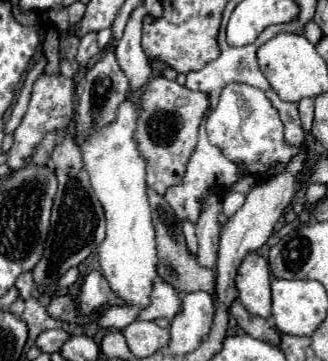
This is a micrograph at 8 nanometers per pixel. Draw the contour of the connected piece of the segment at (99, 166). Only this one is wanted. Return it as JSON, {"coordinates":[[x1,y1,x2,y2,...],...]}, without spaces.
{"coordinates":[[125,100,117,108,117,118,111,124,99,128,97,132,89,132,81,143,85,170,91,176,91,186,97,194,97,200,103,206,107,221,105,240,99,246,101,272,109,280,117,296,125,300,125,306,107,308,97,318,97,322,103,328,115,330,121,330,127,324,131,324,137,312,149,304,149,294,157,276,155,230,151,222,151,208,145,184,145,158,137,148,137,140,133,140,133,132,137,130,137,116,137,104,133,100]]}

